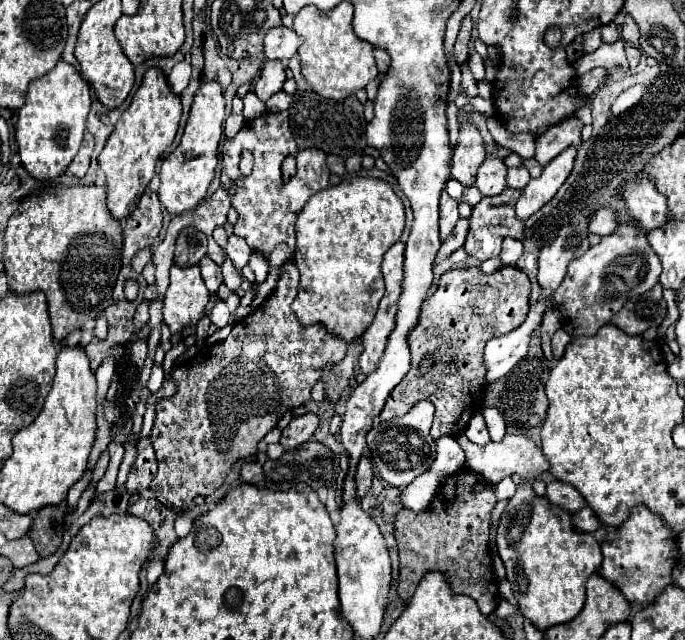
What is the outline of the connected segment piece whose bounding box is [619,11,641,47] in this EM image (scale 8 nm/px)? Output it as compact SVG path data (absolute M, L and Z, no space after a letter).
M625 11L625 23L619 27L619 31L621 31L621 37L623 37L627 43L631 43L633 47L639 47L639 39L641 39L641 35L639 35L637 23L633 21L633 17L629 17L627 11Z

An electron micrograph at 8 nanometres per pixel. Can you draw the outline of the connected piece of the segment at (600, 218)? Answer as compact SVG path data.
M601 209L589 223L589 231L597 233L597 235L609 235L615 231L615 227L617 227L615 211L611 211L611 209Z

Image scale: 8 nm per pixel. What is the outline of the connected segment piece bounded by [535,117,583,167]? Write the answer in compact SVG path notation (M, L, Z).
M569 117L557 125L551 125L545 129L545 133L539 133L535 139L535 159L545 167L569 145L577 147L581 143L581 127L583 123L579 119Z

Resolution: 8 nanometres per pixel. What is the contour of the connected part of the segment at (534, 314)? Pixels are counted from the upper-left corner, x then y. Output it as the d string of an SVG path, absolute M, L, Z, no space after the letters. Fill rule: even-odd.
M539 299L531 309L523 325L507 335L501 335L497 339L491 339L485 345L485 387L491 387L497 379L505 377L511 367L515 367L525 355L529 347L529 337L531 333L541 325L543 313L549 309L547 299Z

